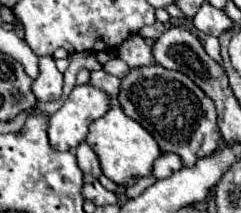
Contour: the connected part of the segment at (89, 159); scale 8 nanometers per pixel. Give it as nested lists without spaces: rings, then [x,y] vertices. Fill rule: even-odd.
[[[82,142],[82,144],[76,148],[76,158],[78,158],[78,166],[82,168],[84,174],[92,174],[94,178],[98,178],[98,176],[102,174],[98,156],[96,156],[96,152],[92,150],[92,146],[88,146],[86,142]]]

